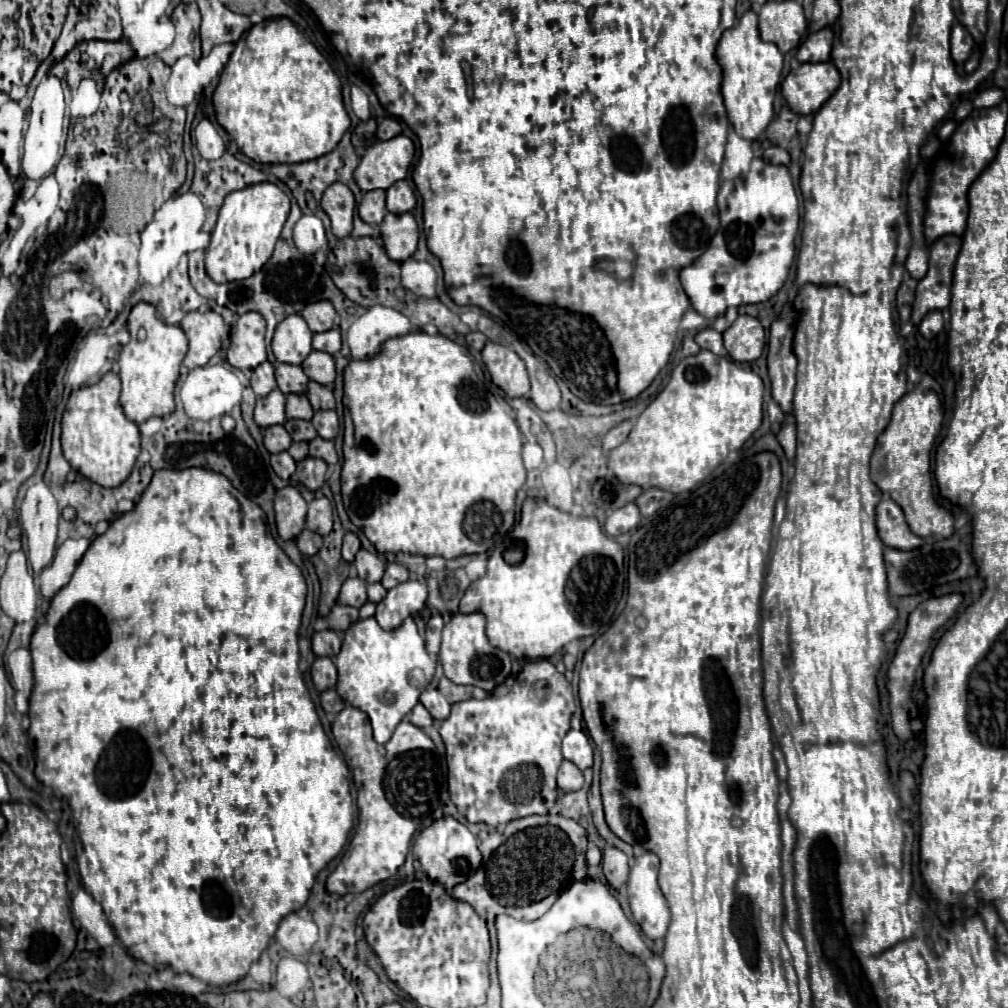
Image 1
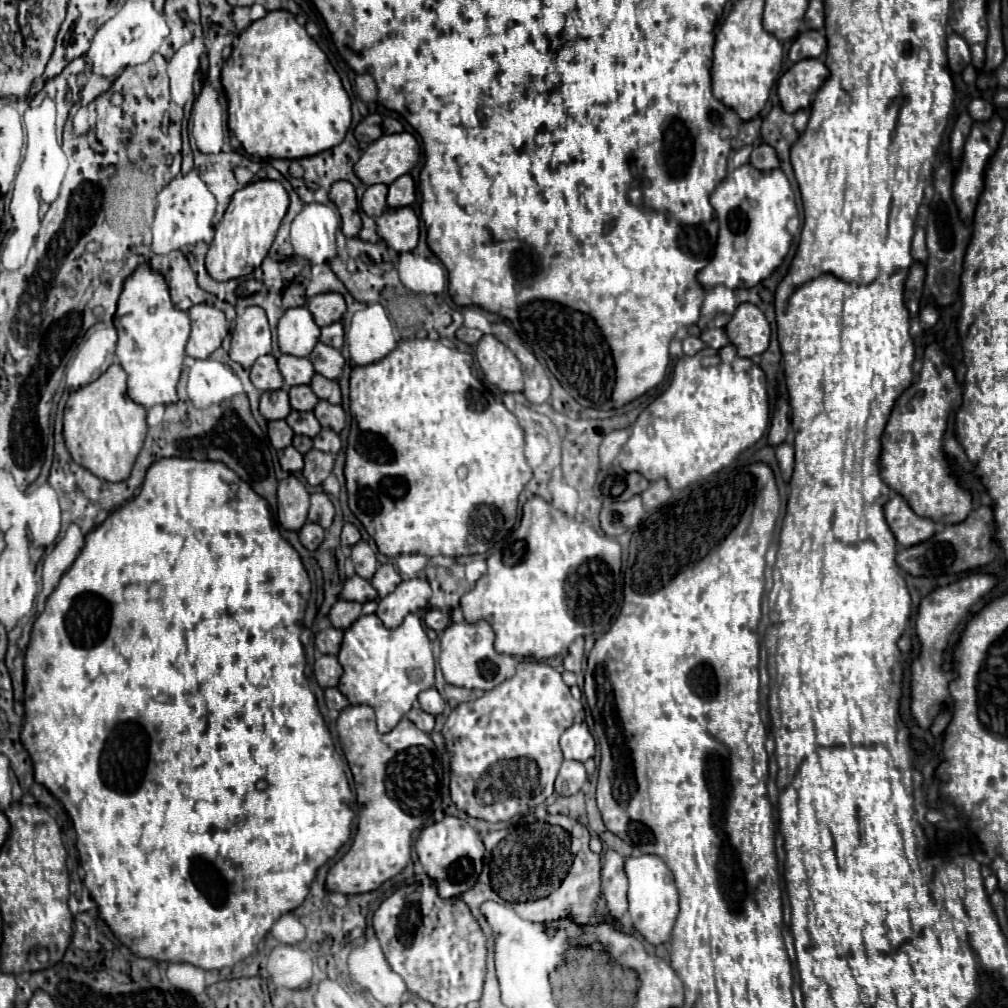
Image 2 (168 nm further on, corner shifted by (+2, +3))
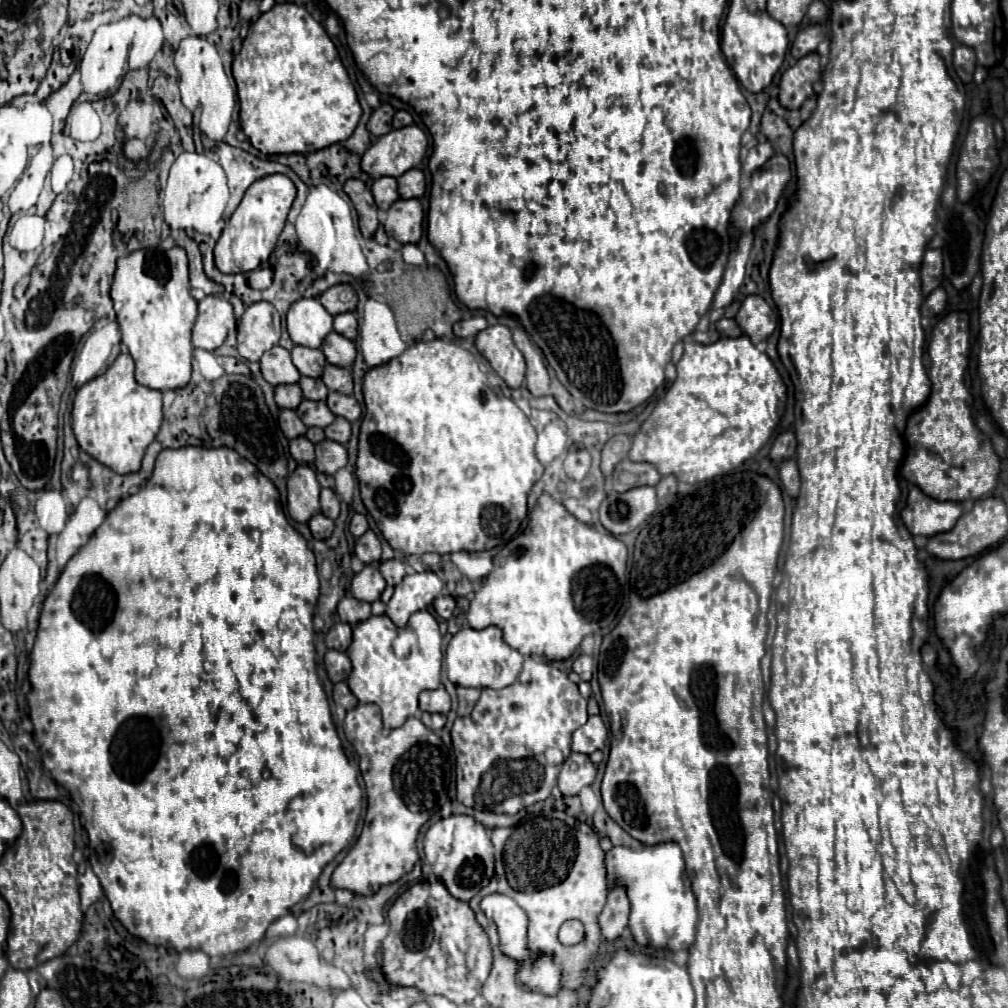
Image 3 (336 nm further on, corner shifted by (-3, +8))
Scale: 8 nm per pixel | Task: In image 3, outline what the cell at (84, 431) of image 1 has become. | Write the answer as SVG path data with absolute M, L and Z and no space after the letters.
M119 354L105 374L77 390L71 410L79 448L117 474L129 474L141 468L145 448L153 442L163 420L161 392L137 384L133 370L133 358L129 354Z

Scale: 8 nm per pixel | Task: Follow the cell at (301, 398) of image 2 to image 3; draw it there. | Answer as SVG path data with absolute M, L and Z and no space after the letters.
M301 376L299 378L299 388L303 392L303 398L307 400L325 400L327 398L327 386L323 384L321 378L309 378L309 376Z

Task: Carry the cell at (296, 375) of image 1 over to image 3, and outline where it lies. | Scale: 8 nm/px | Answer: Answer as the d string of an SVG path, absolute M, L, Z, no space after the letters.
M295 346L291 350L291 360L303 376L311 376L311 378L319 378L323 372L323 366L325 366L323 352L305 348L305 346Z

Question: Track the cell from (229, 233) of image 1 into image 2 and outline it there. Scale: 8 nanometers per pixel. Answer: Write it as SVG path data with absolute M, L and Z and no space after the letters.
M278 181L248 183L238 193L234 193L234 201L230 201L222 221L216 225L216 235L206 255L206 269L212 279L230 281L250 275L266 257L280 221L286 215L288 203L288 193Z

